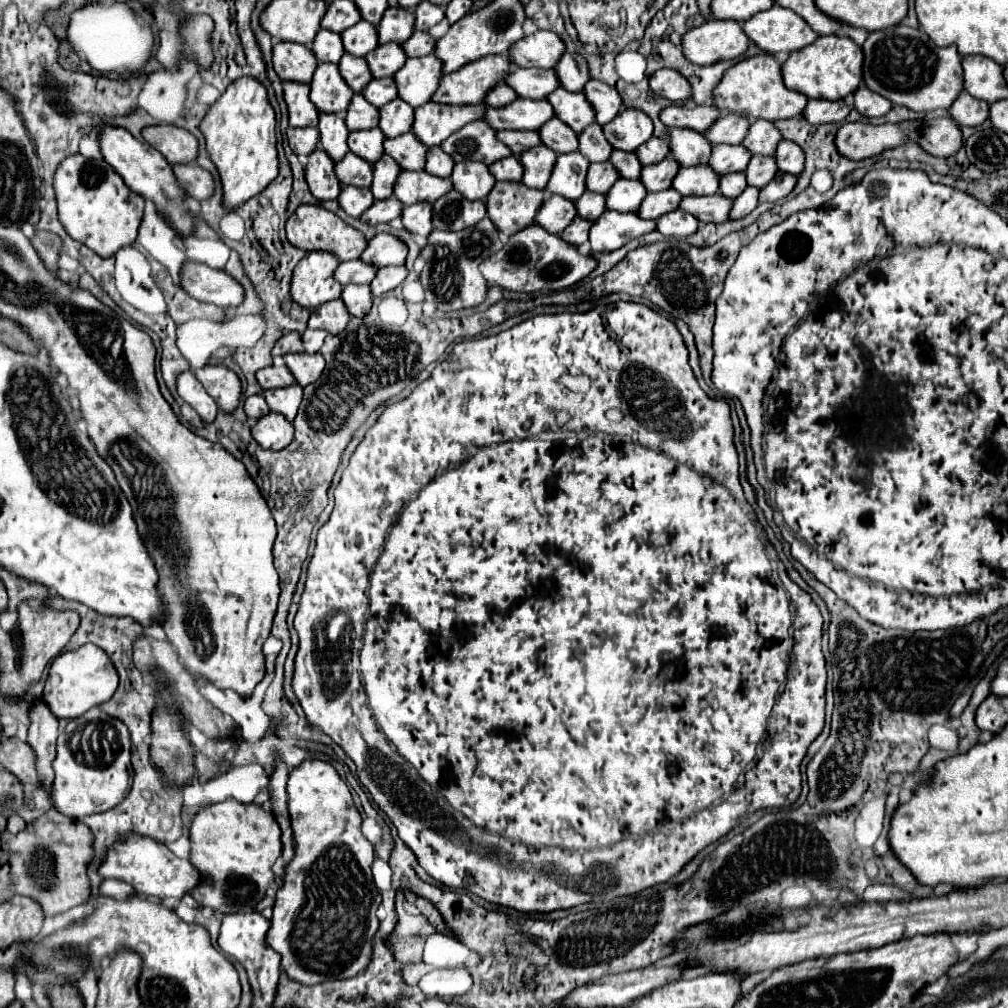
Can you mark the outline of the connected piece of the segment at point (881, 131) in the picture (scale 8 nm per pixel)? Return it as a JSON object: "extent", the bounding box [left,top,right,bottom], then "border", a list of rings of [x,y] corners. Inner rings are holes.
{"extent":[835,122,907,160],"border":[[[845,122],[837,132],[835,146],[849,160],[863,160],[895,148],[907,140],[899,124],[873,126],[869,122]]]}

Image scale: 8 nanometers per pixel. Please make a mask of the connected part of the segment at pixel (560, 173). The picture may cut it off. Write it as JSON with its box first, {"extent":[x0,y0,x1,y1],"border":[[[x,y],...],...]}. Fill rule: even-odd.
{"extent":[545,152,589,200],"border":[[[569,152],[569,154],[559,154],[557,162],[553,166],[551,178],[545,186],[545,192],[549,194],[559,194],[567,200],[577,200],[585,192],[585,170],[589,164],[581,154]]]}

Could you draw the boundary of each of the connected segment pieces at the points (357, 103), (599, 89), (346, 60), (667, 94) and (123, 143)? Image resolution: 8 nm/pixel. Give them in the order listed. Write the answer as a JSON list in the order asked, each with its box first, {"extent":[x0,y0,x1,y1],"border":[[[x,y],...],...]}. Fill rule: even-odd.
[{"extent":[345,94,377,132],"border":[[[353,94],[347,114],[345,114],[345,126],[351,132],[375,128],[377,126],[377,108],[373,104],[365,102],[365,98],[361,94]]]},{"extent":[583,80,623,126],"border":[[[597,80],[587,82],[583,88],[583,94],[591,104],[591,108],[595,110],[595,122],[601,126],[605,126],[605,122],[615,118],[615,114],[623,106],[619,94],[611,86],[605,86],[603,82],[597,82]]]},{"extent":[339,54,373,92],"border":[[[343,54],[339,60],[339,72],[345,78],[345,82],[351,86],[353,92],[359,92],[367,86],[367,82],[373,80],[373,76],[369,74],[369,68],[365,66],[363,58],[351,56],[351,54]]]},{"extent":[649,70,689,102],"border":[[[657,70],[649,76],[649,90],[669,102],[681,102],[689,98],[689,82],[675,70]]]},{"extent":[99,126,193,234],"border":[[[105,126],[99,134],[99,148],[101,148],[101,156],[103,160],[113,166],[113,170],[125,180],[125,184],[139,196],[143,198],[149,198],[163,214],[167,214],[173,222],[173,226],[185,234],[185,232],[191,232],[193,230],[193,220],[191,216],[185,212],[185,208],[181,206],[179,198],[183,194],[183,190],[177,186],[177,180],[173,178],[173,170],[169,166],[169,162],[157,152],[153,150],[147,142],[141,142],[137,140],[135,136],[131,136],[125,128],[119,128],[119,126]],[[175,198],[175,206],[169,204],[169,200]]]}]

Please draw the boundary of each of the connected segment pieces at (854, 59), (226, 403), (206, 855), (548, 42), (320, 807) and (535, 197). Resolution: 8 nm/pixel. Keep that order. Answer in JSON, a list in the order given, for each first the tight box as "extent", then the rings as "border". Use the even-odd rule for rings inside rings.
[{"extent":[781,36,861,100],"border":[[[819,36],[805,50],[797,50],[789,54],[789,58],[781,66],[783,82],[789,90],[797,90],[807,98],[825,98],[825,100],[841,100],[847,94],[855,92],[861,84],[861,48],[851,38],[839,36]]]},{"extent":[195,366,241,412],"border":[[[205,366],[195,370],[195,376],[205,386],[207,394],[217,402],[221,412],[235,412],[241,398],[241,382],[235,372],[225,366]]]},{"extent":[189,798,281,914],"border":[[[233,798],[205,806],[193,818],[189,840],[191,862],[203,876],[203,884],[193,890],[193,898],[201,908],[231,914],[247,910],[247,896],[251,910],[263,900],[273,880],[271,868],[281,854],[281,830],[271,812],[263,810],[259,804],[241,804]]]},{"extent":[507,30,565,68],"border":[[[537,30],[535,34],[515,42],[507,56],[517,68],[553,68],[553,62],[557,62],[563,52],[565,46],[557,34]]]},{"extent":[267,760,381,984],"border":[[[303,760],[295,766],[289,772],[287,796],[295,836],[295,858],[285,868],[285,884],[275,898],[267,944],[281,954],[281,966],[287,976],[301,984],[353,978],[369,964],[371,940],[379,928],[375,912],[381,904],[381,894],[373,886],[371,876],[373,844],[361,832],[361,814],[353,804],[349,786],[329,762]]]},{"extent":[487,182,543,236],"border":[[[497,182],[487,196],[487,216],[495,228],[513,236],[517,230],[533,224],[543,202],[543,190],[521,186],[521,182]]]}]

